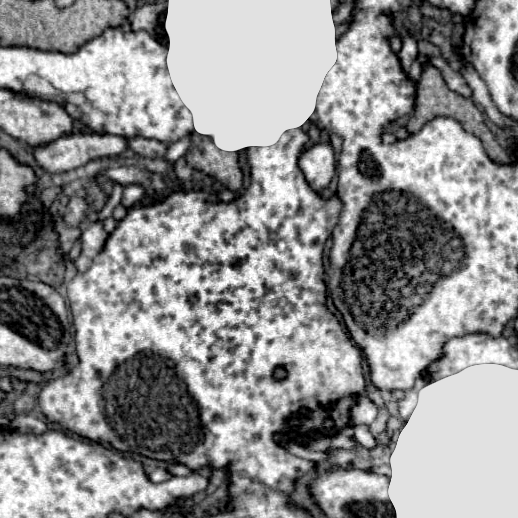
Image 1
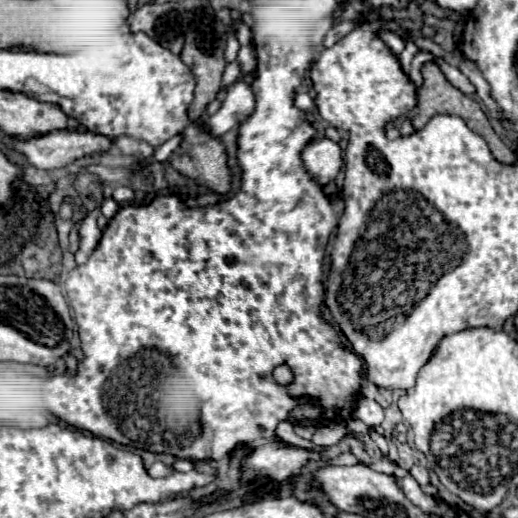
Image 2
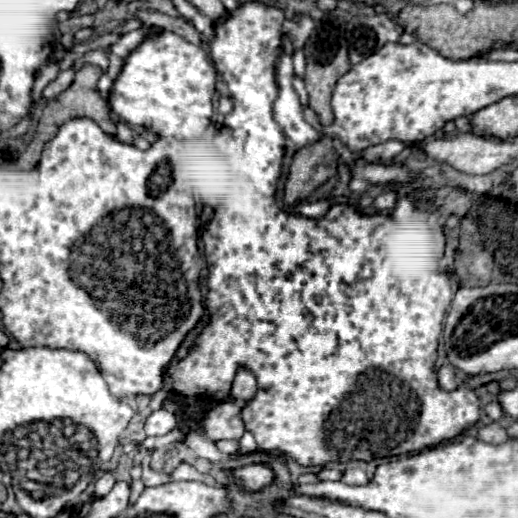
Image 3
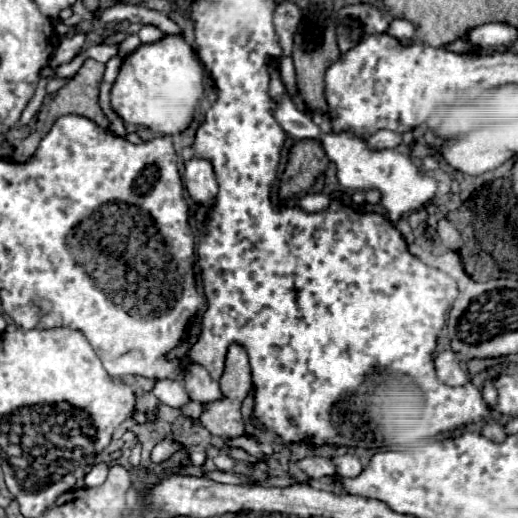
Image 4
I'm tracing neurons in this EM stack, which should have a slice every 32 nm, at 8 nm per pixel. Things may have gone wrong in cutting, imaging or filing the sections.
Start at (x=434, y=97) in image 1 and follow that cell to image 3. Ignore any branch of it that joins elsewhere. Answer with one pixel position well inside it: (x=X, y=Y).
(x=81, y=100)

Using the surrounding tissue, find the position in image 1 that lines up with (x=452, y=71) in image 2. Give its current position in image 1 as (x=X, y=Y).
(x=450, y=73)

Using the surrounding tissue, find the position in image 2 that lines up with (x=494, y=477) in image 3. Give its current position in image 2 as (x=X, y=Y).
(x=29, y=462)

